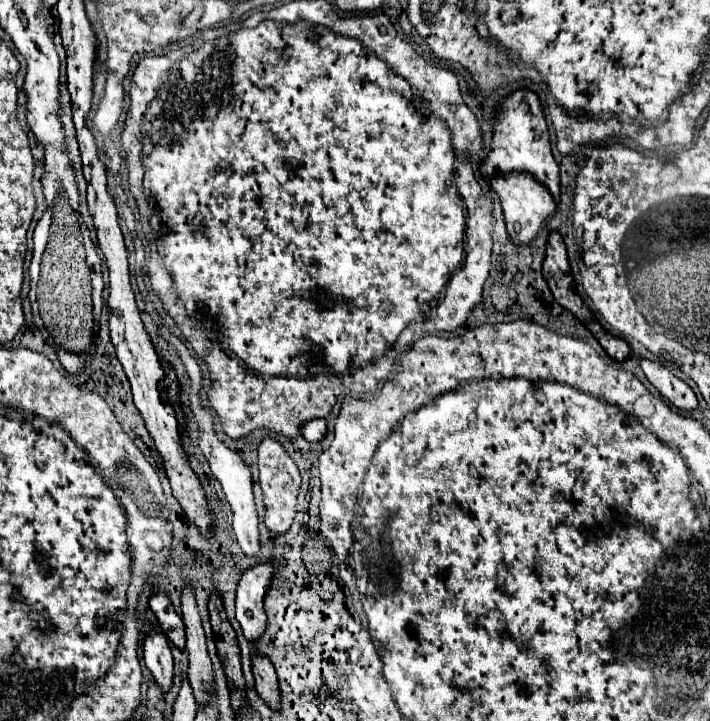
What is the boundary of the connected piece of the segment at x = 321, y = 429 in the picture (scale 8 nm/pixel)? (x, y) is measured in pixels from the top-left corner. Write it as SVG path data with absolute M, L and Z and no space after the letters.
M312 419L302 427L302 437L308 441L322 441L326 435L326 419Z

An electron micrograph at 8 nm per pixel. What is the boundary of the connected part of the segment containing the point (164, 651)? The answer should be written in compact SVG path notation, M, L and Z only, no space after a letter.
M154 627L152 633L144 641L144 663L154 675L162 693L168 693L168 689L172 687L172 677L174 677L172 675L172 655L170 655L168 641L158 627Z

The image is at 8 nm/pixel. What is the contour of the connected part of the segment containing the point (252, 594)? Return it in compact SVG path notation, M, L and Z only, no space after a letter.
M260 563L246 571L236 593L236 621L242 627L246 641L258 641L266 629L264 595L270 589L272 565Z

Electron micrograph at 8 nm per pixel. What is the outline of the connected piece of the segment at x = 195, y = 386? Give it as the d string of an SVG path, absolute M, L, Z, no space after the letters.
M162 329L160 335L176 349L176 353L178 353L180 361L184 363L186 373L188 373L188 377L190 377L190 383L192 383L192 391L190 391L190 407L192 407L192 413L194 413L196 423L198 423L198 429L200 429L200 441L198 441L198 445L200 445L200 449L202 449L202 453L204 453L204 457L208 459L212 473L214 473L216 479L220 481L220 485L222 485L222 489L224 489L224 495L226 495L226 501L228 501L230 507L232 507L232 515L234 515L232 527L234 527L234 535L236 535L236 539L238 539L238 545L242 547L244 555L256 557L256 555L260 553L260 539L258 539L258 515L256 515L256 505L254 505L254 495L252 495L250 469L248 469L248 465L240 459L240 455L238 455L236 451L228 449L228 447L216 437L214 425L212 425L212 417L210 417L208 411L202 409L202 403L200 403L202 369L200 369L200 365L196 363L196 359L190 355L188 347L186 347L178 337L170 335L166 329Z

